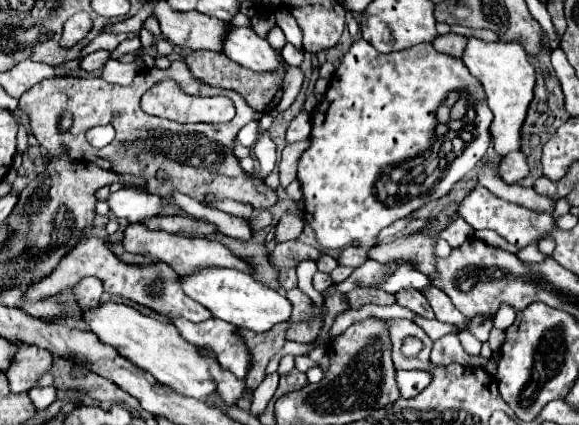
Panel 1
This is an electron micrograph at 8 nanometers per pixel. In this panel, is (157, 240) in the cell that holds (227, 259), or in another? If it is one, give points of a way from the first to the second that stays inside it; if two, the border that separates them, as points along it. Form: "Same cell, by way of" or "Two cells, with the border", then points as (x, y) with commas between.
Same cell, by way of (192, 250)

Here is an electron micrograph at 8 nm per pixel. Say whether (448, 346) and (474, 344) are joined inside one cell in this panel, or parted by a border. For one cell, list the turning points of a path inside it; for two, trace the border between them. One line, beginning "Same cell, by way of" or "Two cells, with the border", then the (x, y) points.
Two cells, with the border (458, 335), (458, 338), (462, 343), (463, 349), (468, 354), (479, 356)

